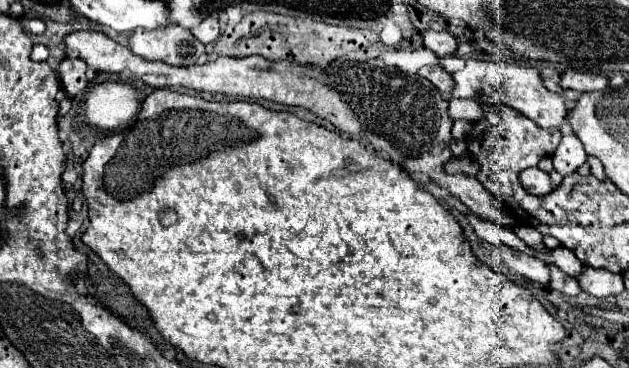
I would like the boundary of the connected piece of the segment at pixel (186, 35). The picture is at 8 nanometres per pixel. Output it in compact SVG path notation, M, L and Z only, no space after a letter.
M165 26L159 30L135 30L129 38L133 54L167 62L171 66L189 66L203 56L205 46L183 26Z

